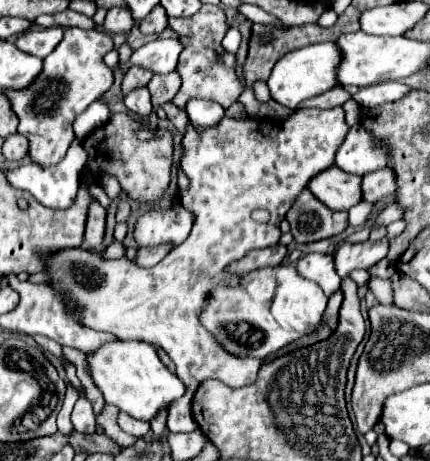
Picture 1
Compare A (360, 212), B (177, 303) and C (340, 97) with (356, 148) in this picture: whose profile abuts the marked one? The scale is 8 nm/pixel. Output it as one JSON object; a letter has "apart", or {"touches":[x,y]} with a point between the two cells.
{"A":"apart","B":{"touches":[340,145]},"C":"apart"}

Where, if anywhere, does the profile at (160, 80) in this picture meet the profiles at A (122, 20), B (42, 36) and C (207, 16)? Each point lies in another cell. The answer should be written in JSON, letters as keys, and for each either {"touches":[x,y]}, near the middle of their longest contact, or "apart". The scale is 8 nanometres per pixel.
{"A":"apart","B":"apart","C":{"touches":[180,84]}}

